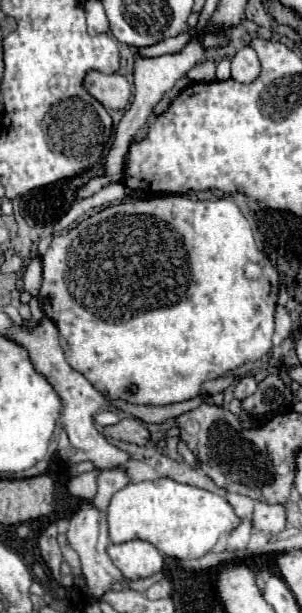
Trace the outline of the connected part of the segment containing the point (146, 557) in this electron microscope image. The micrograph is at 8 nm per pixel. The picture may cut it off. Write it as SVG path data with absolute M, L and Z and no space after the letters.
M131 540L125 544L111 544L107 548L113 564L125 574L129 580L149 578L163 568L163 556L155 546L143 540Z

